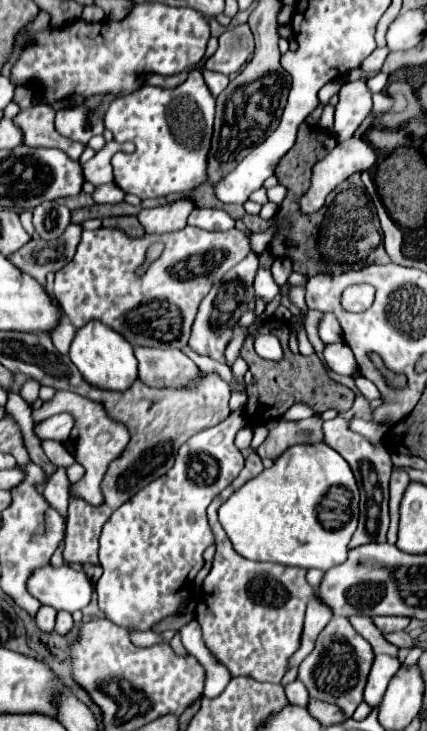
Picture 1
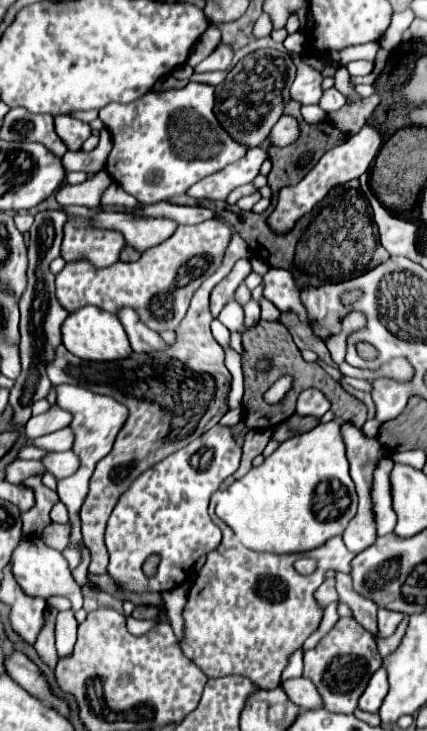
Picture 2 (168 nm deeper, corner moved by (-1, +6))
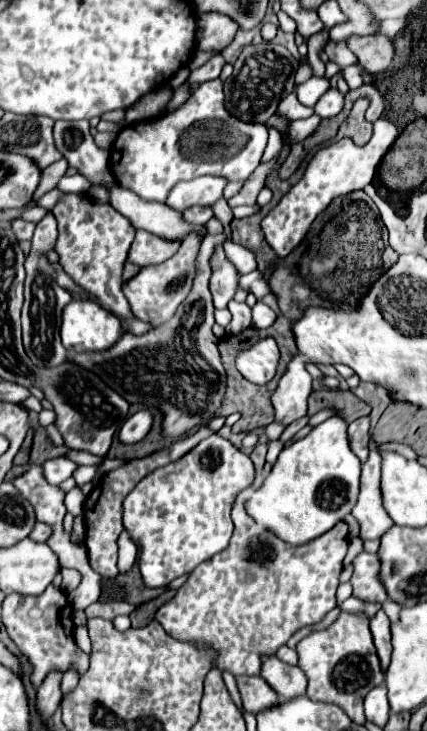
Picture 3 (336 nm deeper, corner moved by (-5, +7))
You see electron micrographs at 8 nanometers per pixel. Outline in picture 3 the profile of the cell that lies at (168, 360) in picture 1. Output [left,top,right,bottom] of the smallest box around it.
[51,193,135,317]

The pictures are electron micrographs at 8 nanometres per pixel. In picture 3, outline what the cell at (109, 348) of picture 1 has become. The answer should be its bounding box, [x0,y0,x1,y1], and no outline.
[61,299,121,355]

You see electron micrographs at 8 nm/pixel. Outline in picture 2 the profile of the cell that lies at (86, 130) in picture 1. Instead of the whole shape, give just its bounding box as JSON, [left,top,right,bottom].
[55,114,91,150]

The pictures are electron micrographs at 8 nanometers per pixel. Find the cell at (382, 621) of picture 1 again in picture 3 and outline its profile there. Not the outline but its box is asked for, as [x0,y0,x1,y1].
[371,609,391,671]

